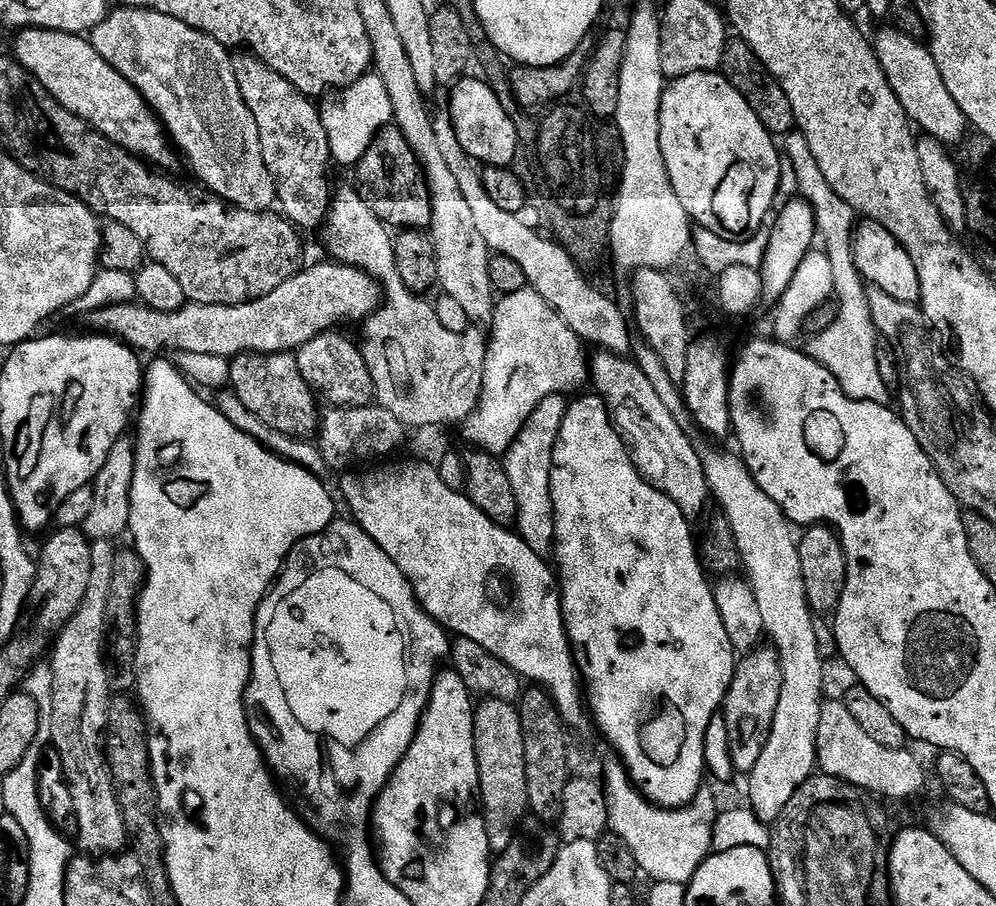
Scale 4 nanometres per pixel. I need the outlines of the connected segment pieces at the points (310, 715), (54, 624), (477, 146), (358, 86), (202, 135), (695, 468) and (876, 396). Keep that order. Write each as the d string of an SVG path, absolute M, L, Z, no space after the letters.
M337 519L326 530L300 540L292 548L288 559L284 561L284 569L276 578L269 593L260 605L256 614L256 638L252 641L252 673L256 675L256 708L250 712L253 720L268 720L268 712L276 716L276 720L312 720L312 728L316 728L316 740L320 744L328 744L328 752L332 752L332 760L340 764L340 784L344 784L344 764L348 764L348 784L352 788L360 788L360 792L372 792L372 784L376 784L379 792L383 792L392 772L398 767L400 760L406 754L408 747L416 736L425 708L428 704L429 692L436 680L436 673L441 667L440 659L450 652L450 636L441 625L420 607L412 584L398 570L398 566L351 519Z
M57 527L52 537L38 553L36 580L31 595L40 599L40 613L36 616L36 628L40 632L59 633L68 619L82 606L92 577L93 541L79 527Z
M461 78L450 88L452 92L450 115L452 125L456 128L458 142L462 142L466 154L481 165L493 168L509 167L513 163L511 160L516 156L516 144L518 145L513 113L504 109L487 80L468 79Z
M365 74L339 93L337 100L323 105L322 119L332 159L338 165L359 165L360 159L369 150L378 133L393 123L392 102L386 88L386 82L375 74Z
M117 7L109 11L108 16L91 29L90 43L122 78L126 78L144 95L144 101L160 117L171 143L178 149L179 155L188 159L192 172L209 188L213 197L219 198L233 208L245 208L255 212L267 212L277 203L276 179L262 158L262 142L258 138L258 122L238 90L238 78L234 74L233 57L229 49L205 32L178 22L166 14L151 12L145 8Z
M607 350L597 351L596 354L597 356L593 355L590 360L590 384L596 387L593 388L595 395L604 399L604 405L612 415L612 423L616 425L620 435L626 438L626 447L640 475L663 496L674 501L684 516L695 518L702 515L704 507L708 502L710 504L710 493L700 453L697 446L692 445L693 437L678 426L678 422L674 420L665 403L658 398L657 391L651 386L650 380L635 359L627 360L627 355Z
M861 279L857 283L839 283L835 295L839 297L841 309L838 318L828 330L811 337L806 351L840 383L842 389L852 400L868 400L871 404L891 405L894 392L888 389L884 376L880 373L880 356L876 353L876 320L872 316L872 303L868 300L869 289Z

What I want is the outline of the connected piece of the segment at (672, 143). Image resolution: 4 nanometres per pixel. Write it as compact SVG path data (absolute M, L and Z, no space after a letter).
M719 71L677 76L665 87L660 103L660 141L668 177L688 215L701 229L714 235L747 240L777 207L776 191L782 179L782 152L771 132L762 126L746 98Z

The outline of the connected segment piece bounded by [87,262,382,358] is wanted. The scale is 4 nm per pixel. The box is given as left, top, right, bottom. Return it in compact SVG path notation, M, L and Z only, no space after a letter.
M327 262L328 264L316 264L313 268L305 267L303 270L295 272L290 278L286 278L282 286L278 287L278 290L271 291L265 297L258 298L257 300L251 300L245 304L194 304L191 302L184 303L180 309L176 309L173 312L159 312L156 309L149 308L143 302L131 302L125 304L109 304L106 308L97 308L89 311L88 324L89 329L95 330L100 334L107 334L117 337L124 341L129 348L135 350L137 353L145 354L144 352L156 352L152 354L164 354L169 348L169 353L175 353L177 350L190 351L194 354L200 355L220 355L227 358L235 358L241 356L244 352L291 352L295 353L297 348L300 348L306 342L310 342L314 338L323 334L323 332L333 331L343 320L351 317L357 322L363 321L365 318L372 315L382 303L382 289L380 283L376 281L374 276L371 276L368 272L364 272L361 268L356 268L352 264L342 264L339 262Z

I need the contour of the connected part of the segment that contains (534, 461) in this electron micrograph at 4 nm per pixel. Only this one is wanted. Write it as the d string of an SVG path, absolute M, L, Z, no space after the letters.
M563 395L542 398L538 410L526 418L526 426L514 438L514 442L503 453L502 463L514 486L514 498L518 498L518 514L514 525L515 531L537 554L547 557L556 547L556 523L554 506L550 494L550 474L552 473L552 455L558 443L558 434L566 418L569 401Z

